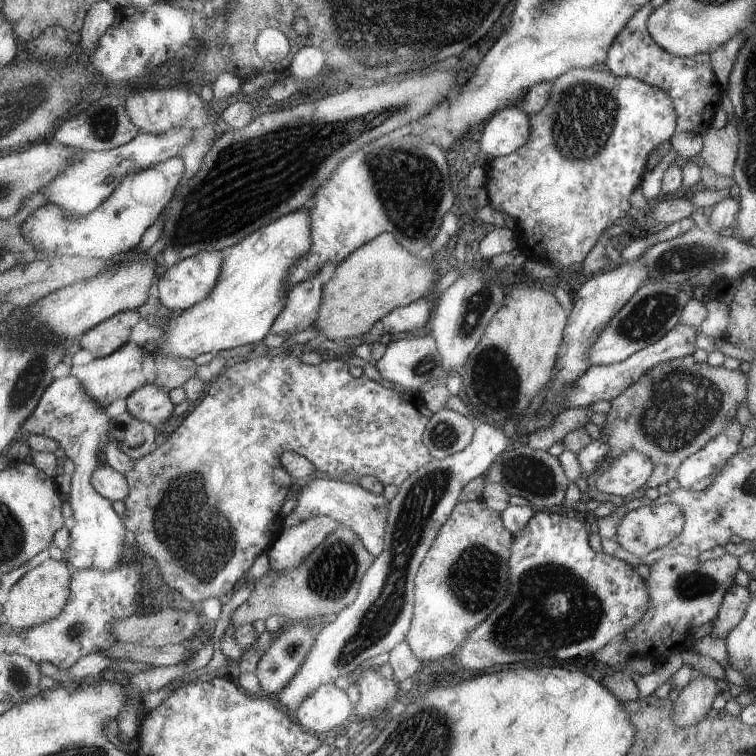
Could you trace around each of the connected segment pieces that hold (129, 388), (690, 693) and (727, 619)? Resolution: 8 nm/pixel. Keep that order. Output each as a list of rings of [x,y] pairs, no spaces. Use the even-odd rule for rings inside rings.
[[[127,342],[125,346],[108,357],[93,359],[89,363],[74,362],[70,366],[70,374],[77,376],[77,380],[81,380],[81,384],[85,384],[85,390],[89,392],[89,396],[93,396],[93,400],[97,400],[97,404],[101,404],[103,408],[108,408],[116,400],[128,399],[130,394],[137,392],[145,384],[149,384],[145,374],[143,374],[143,363],[150,356],[152,353],[149,352],[146,345]]]
[[[699,676],[683,688],[673,706],[673,722],[681,728],[691,728],[703,722],[713,710],[713,702],[723,691],[722,683],[712,676]]]
[[[736,585],[728,592],[717,614],[711,638],[726,640],[730,632],[745,618],[749,604],[753,602],[749,588]]]

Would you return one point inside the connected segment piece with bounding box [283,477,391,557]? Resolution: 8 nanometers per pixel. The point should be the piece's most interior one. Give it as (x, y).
(366, 513)

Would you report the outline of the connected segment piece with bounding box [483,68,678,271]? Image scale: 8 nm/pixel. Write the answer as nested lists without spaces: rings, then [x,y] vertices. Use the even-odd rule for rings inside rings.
[[[573,68],[565,76],[559,76],[559,80],[553,82],[553,94],[551,94],[549,104],[539,114],[532,115],[532,118],[533,136],[529,138],[529,142],[523,148],[519,148],[519,150],[507,156],[487,161],[483,166],[486,169],[485,186],[483,186],[484,199],[487,201],[490,210],[509,215],[510,227],[514,228],[518,235],[519,233],[523,234],[523,238],[518,242],[518,249],[523,250],[532,261],[544,262],[545,265],[550,265],[556,271],[565,270],[565,268],[579,268],[585,262],[587,256],[591,254],[593,248],[597,246],[601,235],[631,210],[629,198],[643,182],[643,177],[648,171],[649,154],[653,152],[655,146],[671,140],[675,134],[678,134],[676,105],[673,104],[668,92],[653,88],[653,86],[633,78],[633,76],[620,77],[613,73],[609,74],[605,70]]]

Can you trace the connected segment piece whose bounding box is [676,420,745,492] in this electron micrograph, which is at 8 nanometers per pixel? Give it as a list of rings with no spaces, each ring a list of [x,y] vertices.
[[[733,420],[721,436],[713,438],[701,452],[681,464],[676,485],[690,492],[707,490],[717,480],[717,474],[729,464],[733,456],[742,451],[745,441],[744,428]]]

